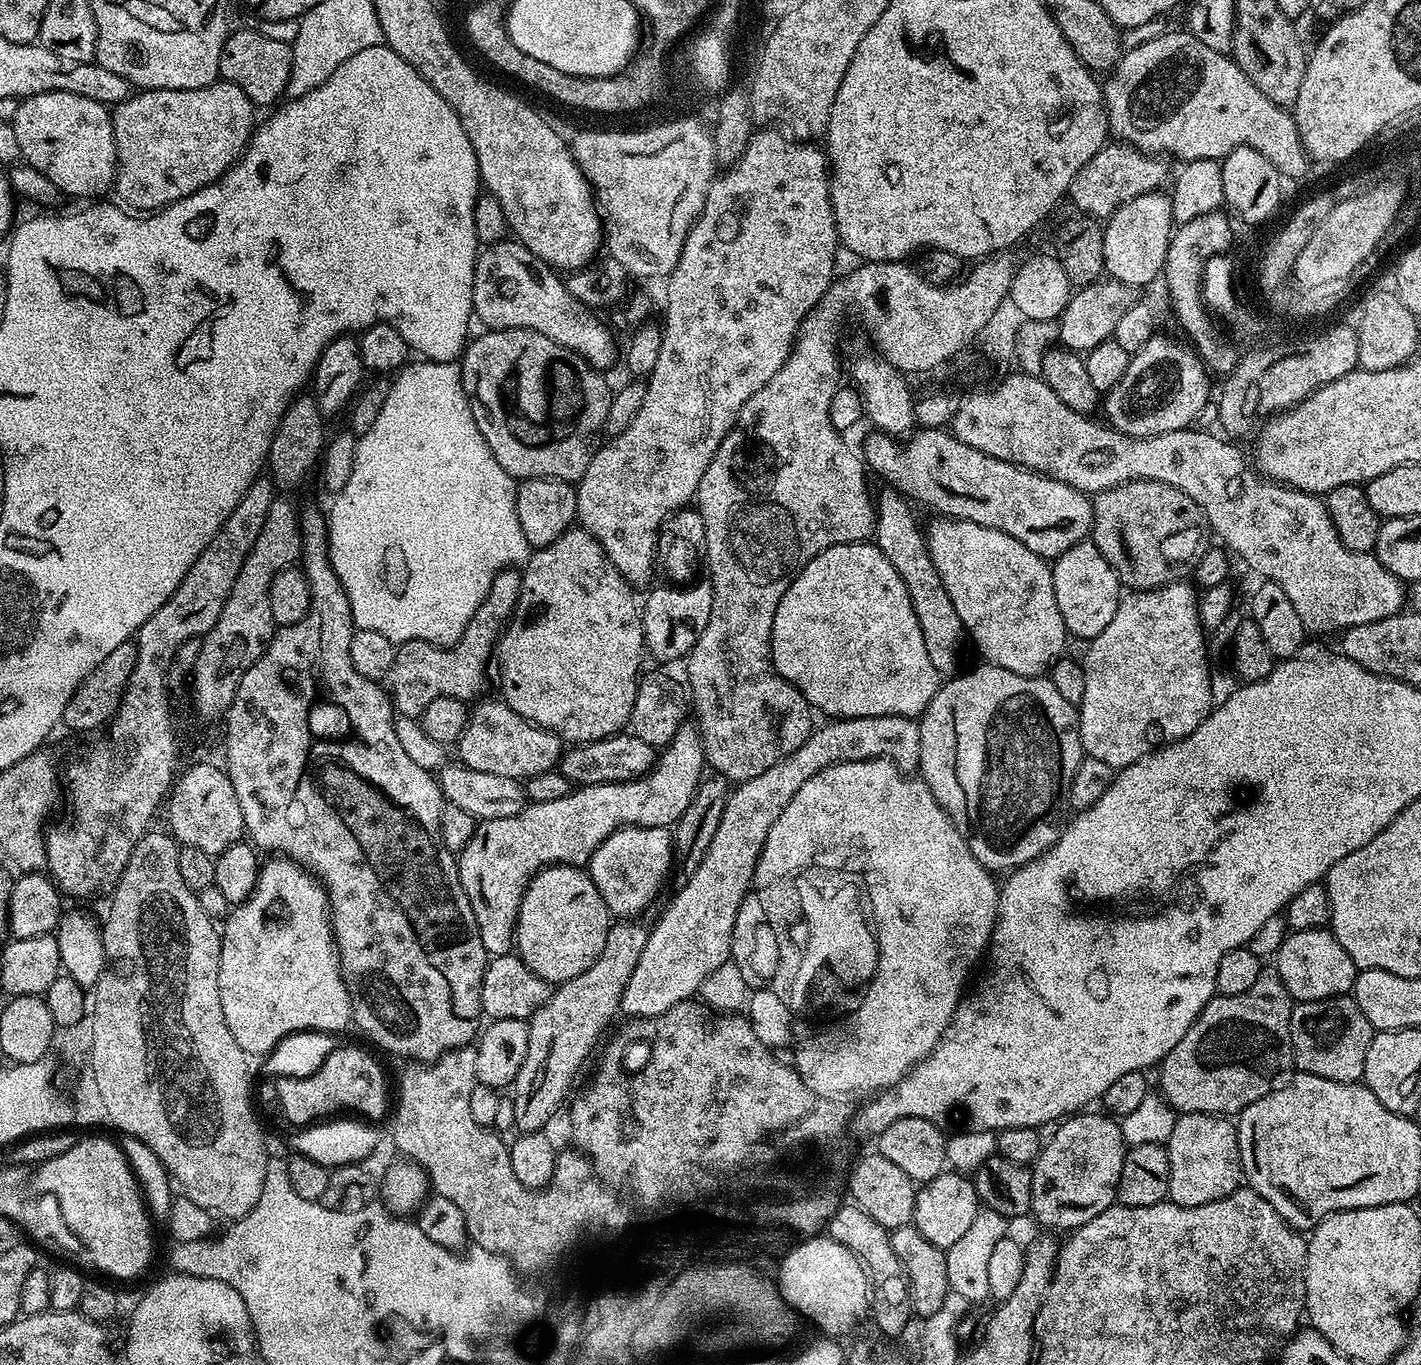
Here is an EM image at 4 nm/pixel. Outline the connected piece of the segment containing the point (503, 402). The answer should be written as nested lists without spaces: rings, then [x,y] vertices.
[[[501,328],[481,333],[477,340],[469,339],[458,363],[474,422],[478,422],[482,438],[486,438],[486,446],[498,458],[498,466],[517,481],[530,478],[580,481],[596,452],[612,405],[614,392],[604,381],[605,373],[591,368],[577,352],[558,346],[558,342],[534,330]]]

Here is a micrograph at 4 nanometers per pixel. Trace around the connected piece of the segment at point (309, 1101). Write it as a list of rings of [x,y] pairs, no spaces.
[[[337,1046],[324,1062],[324,1067],[308,1077],[286,1077],[276,1084],[276,1097],[281,1113],[292,1116],[296,1126],[314,1125],[337,1114],[355,1114],[372,1122],[380,1122],[390,1112],[388,1084],[380,1064],[360,1048]]]

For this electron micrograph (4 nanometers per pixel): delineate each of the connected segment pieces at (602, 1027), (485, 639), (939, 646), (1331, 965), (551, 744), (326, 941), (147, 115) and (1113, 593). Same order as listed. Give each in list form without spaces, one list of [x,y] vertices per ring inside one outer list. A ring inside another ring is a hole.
[[[620,918],[615,921],[609,927],[608,933],[606,934],[606,946],[602,946],[602,954],[594,962],[594,966],[590,966],[590,970],[582,970],[582,974],[578,974],[578,978],[570,978],[565,984],[559,985],[549,995],[548,1000],[544,1005],[542,1005],[539,1010],[534,1013],[532,1019],[527,1021],[528,1026],[528,1045],[526,1046],[526,1058],[522,1062],[522,1070],[518,1070],[516,1075],[516,1082],[514,1087],[511,1089],[510,1095],[512,1101],[514,1102],[514,1118],[516,1119],[516,1128],[520,1132],[539,1132],[541,1130],[547,1129],[548,1123],[552,1120],[552,1115],[560,1108],[560,1103],[564,1100],[564,1095],[568,1092],[568,1087],[571,1086],[572,1082],[576,1078],[576,1074],[579,1072],[580,1067],[583,1066],[584,1062],[587,1060],[588,1055],[591,1054],[592,1050],[595,1048],[596,1043],[600,1040],[600,1035],[608,1028],[608,1023],[611,1022],[615,1016],[618,1016],[620,1012],[620,1003],[622,1002],[622,994],[626,994],[626,982],[630,982],[630,974],[634,974],[634,966],[638,966],[638,957],[642,955],[642,950],[646,950],[646,938],[648,937],[650,928],[646,923],[639,924],[641,921],[636,918]]]
[[[506,568],[498,573],[482,606],[478,606],[474,618],[470,618],[457,644],[441,646],[421,640],[411,640],[397,647],[390,677],[390,685],[392,684],[390,695],[393,709],[399,715],[418,718],[424,713],[426,706],[434,702],[434,698],[454,698],[472,702],[481,695],[479,692],[488,684],[490,661],[494,656],[496,642],[516,608],[520,593],[520,578],[521,573],[516,568]]]
[[[895,490],[884,491],[888,492],[877,495],[874,500],[874,543],[882,550],[882,554],[886,554],[890,566],[898,570],[898,578],[902,578],[906,586],[906,594],[910,594],[910,606],[914,606],[918,626],[922,630],[922,642],[926,642],[926,655],[930,662],[934,662],[934,670],[942,674],[955,673],[961,667],[960,643],[965,643],[966,640],[964,624],[954,610],[954,602],[950,602],[950,594],[946,594],[946,586],[942,586],[942,578],[938,578],[938,570],[928,553],[925,533],[922,528],[920,532],[911,510],[908,509],[909,501]]]
[[[1327,927],[1301,932],[1289,931],[1288,937],[1276,951],[1274,971],[1293,1001],[1328,1000],[1331,996],[1347,996],[1356,981],[1357,966],[1342,950],[1338,938]]]
[[[481,699],[475,705],[477,708],[471,709],[468,725],[458,741],[459,763],[470,770],[482,770],[482,774],[502,774],[502,778],[514,778],[521,782],[534,774],[553,771],[562,755],[560,737],[519,716],[503,699],[495,699]]]
[[[268,858],[261,863],[260,877],[254,890],[244,901],[229,911],[222,924],[220,961],[218,962],[218,994],[222,998],[222,1014],[226,1018],[226,1026],[230,1026],[230,1034],[234,1034],[234,1042],[238,1042],[238,1046],[242,1046],[242,1050],[252,1058],[263,1057],[280,1040],[288,1035],[294,1035],[296,1032],[340,1034],[347,1024],[353,1023],[350,994],[346,990],[344,979],[340,973],[340,956],[336,952],[336,940],[332,936],[332,917],[328,906],[328,893],[325,892],[323,884],[307,868],[287,858]]]
[[[217,79],[215,84],[198,90],[162,90],[149,88],[115,105],[111,109],[116,139],[116,178],[114,192],[132,210],[162,210],[167,204],[178,202],[226,174],[244,155],[248,140],[257,123],[257,109],[252,100],[229,80]]]
[[[1091,539],[1070,546],[1066,554],[1051,561],[1050,567],[1054,578],[1054,598],[1058,598],[1058,611],[1062,613],[1062,622],[1069,637],[1092,641],[1106,630],[1106,626],[1110,626],[1110,618],[1114,618],[1114,610],[1118,610],[1120,605],[1122,585],[1116,571]]]

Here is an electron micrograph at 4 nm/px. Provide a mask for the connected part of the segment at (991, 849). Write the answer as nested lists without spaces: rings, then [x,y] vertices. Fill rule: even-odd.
[[[987,662],[981,663],[981,665],[981,668],[976,668],[973,672],[961,671],[951,678],[945,679],[941,683],[940,689],[934,694],[930,706],[926,706],[926,710],[919,717],[920,767],[918,772],[934,794],[936,801],[944,807],[944,813],[951,820],[956,821],[957,828],[963,831],[974,858],[978,858],[978,862],[982,862],[989,870],[997,870],[996,868],[1011,870],[1021,868],[1023,864],[1028,864],[1031,860],[1037,860],[1043,852],[1048,852],[1058,842],[1062,831],[1060,819],[1063,818],[1064,812],[1066,813],[1066,801],[1070,794],[1070,786],[1074,782],[1074,774],[1078,774],[1078,766],[1084,761],[1086,753],[1080,741],[1080,729],[1077,727],[1077,705],[1066,702],[1066,698],[1062,698],[1062,694],[1058,694],[1058,690],[1054,690],[1051,679],[1044,676],[1014,674],[1010,670]]]

